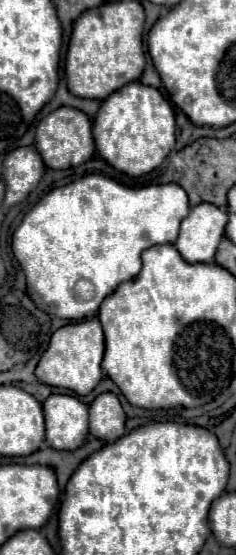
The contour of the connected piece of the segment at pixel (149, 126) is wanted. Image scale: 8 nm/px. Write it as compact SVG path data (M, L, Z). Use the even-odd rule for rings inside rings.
M130 82L112 92L93 119L96 151L110 166L128 176L142 176L158 168L176 142L176 113L172 104L152 86Z

